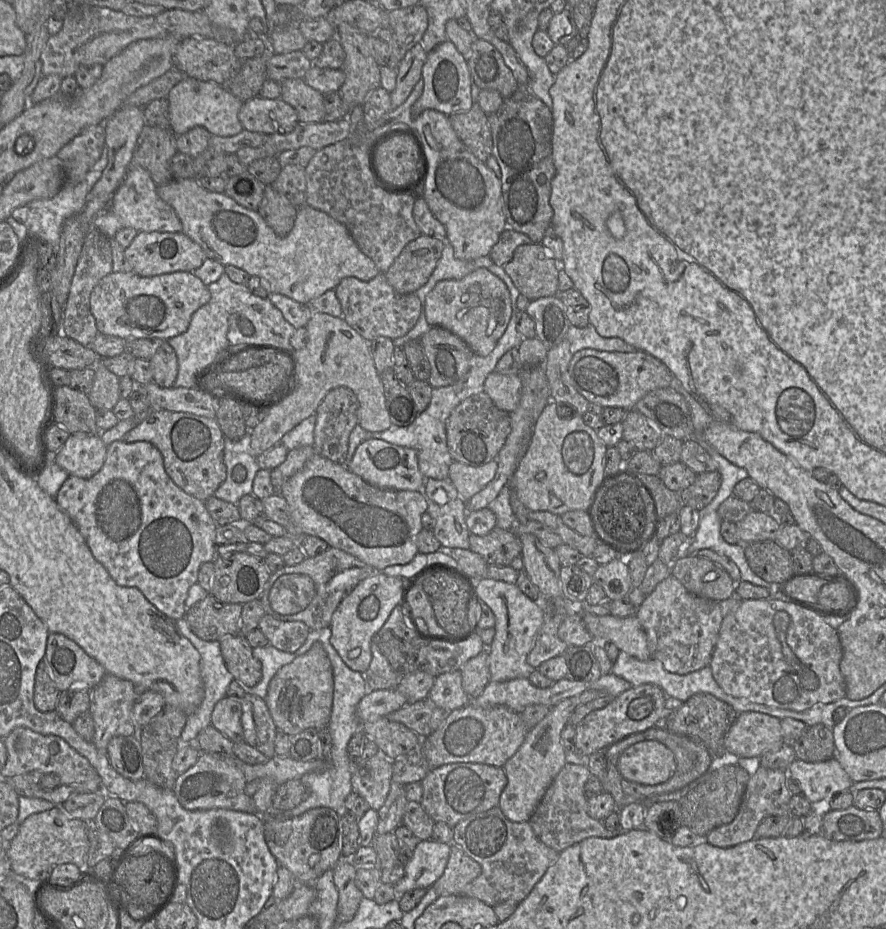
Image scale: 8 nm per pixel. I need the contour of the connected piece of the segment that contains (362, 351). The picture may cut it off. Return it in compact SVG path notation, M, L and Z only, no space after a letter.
M314 311L306 325L308 342L301 350L295 350L297 368L295 382L289 396L269 410L268 416L252 428L250 454L262 456L301 421L316 414L325 395L336 387L348 387L358 398L358 424L368 432L383 432L392 425L386 408L381 376L376 370L370 342L354 330L343 317Z

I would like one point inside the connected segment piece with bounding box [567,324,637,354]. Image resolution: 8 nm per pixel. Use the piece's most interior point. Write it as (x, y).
(579, 338)

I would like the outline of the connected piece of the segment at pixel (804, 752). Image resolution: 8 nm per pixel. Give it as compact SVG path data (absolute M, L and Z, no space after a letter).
M821 723L807 727L792 742L792 747L796 757L806 762L822 762L835 757L833 732Z

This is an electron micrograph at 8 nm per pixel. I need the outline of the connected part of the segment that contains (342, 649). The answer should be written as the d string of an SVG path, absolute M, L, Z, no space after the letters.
M382 572L359 582L332 615L330 643L345 664L353 671L364 673L371 663L371 641L389 618L393 609L406 598L407 579L391 577Z

